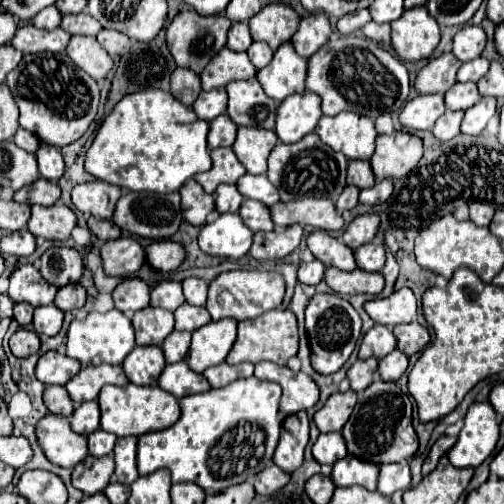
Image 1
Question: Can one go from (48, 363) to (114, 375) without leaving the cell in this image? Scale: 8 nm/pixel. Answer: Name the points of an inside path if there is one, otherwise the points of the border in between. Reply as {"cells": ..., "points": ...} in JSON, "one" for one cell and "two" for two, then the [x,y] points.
{"cells":"two","points":[[65,387],[65,384],[68,384],[71,381],[71,378],[73,378],[73,376],[76,376],[82,367]]}

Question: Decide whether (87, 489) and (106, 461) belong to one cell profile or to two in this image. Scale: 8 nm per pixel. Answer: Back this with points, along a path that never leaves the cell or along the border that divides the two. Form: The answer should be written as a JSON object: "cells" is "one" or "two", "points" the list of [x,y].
{"cells":"one","points":[[97,482]]}

